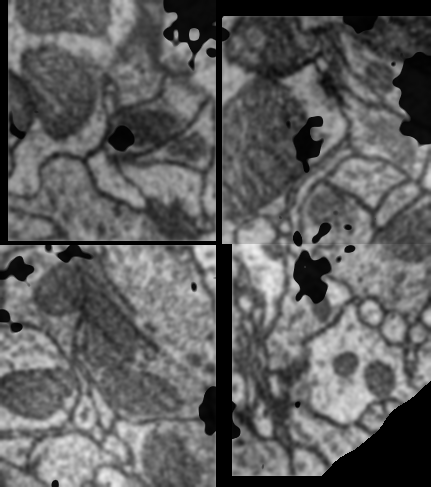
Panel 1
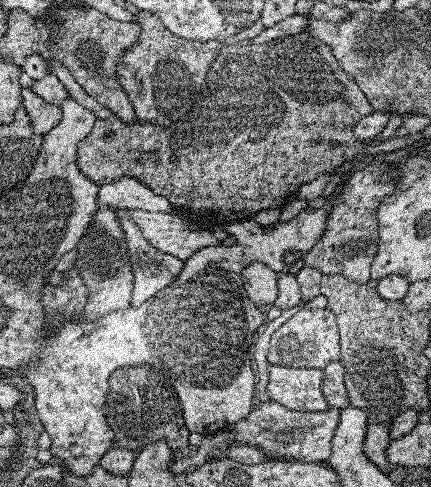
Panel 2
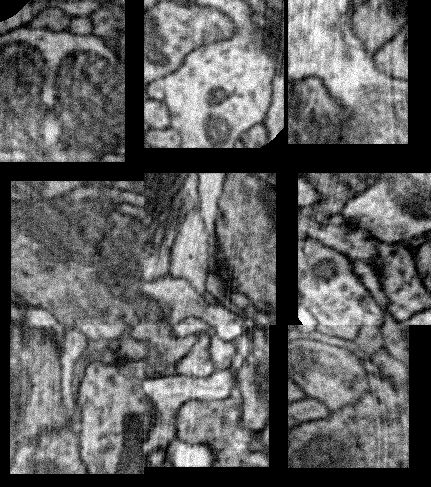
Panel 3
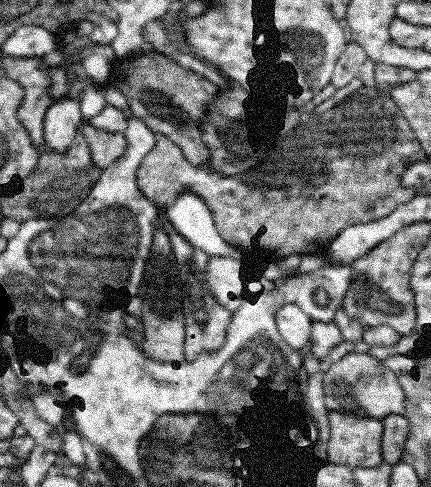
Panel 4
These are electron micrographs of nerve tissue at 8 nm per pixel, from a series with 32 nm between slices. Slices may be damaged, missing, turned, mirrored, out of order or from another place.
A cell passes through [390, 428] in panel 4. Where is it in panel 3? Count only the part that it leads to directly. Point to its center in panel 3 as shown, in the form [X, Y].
[310, 409]

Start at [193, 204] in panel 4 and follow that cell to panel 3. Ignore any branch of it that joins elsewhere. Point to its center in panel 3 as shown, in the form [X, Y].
[211, 178]

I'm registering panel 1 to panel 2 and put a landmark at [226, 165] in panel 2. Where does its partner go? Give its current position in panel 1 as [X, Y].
[144, 295]

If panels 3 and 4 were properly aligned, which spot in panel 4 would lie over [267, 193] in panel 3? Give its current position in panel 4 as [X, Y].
[245, 177]

